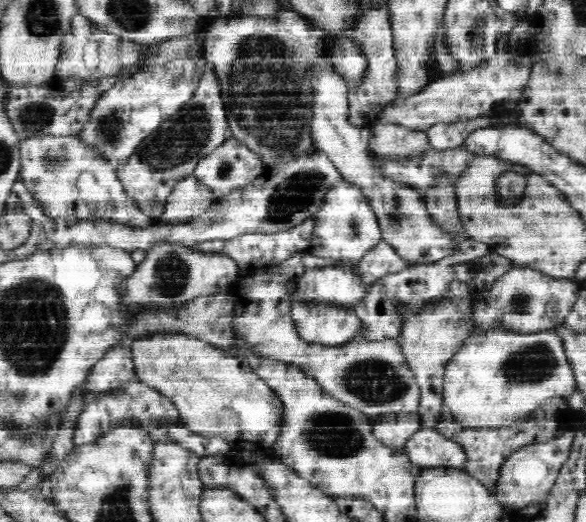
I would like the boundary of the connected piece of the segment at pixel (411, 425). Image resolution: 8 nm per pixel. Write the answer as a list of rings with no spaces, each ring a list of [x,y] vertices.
[[[419,411],[412,413],[387,413],[373,420],[374,435],[387,444],[404,446],[424,426]]]

